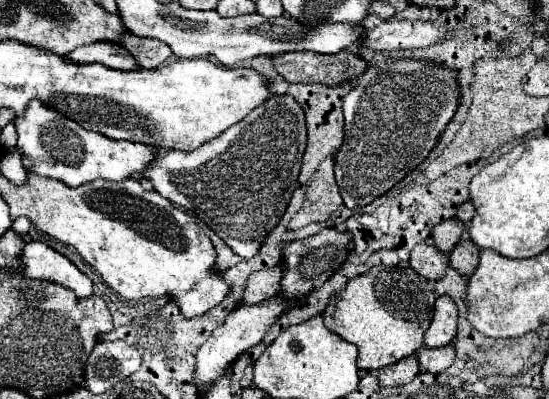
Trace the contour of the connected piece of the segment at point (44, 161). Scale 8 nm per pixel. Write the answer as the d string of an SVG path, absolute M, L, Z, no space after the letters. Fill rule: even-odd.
M40 101L28 103L24 117L16 119L18 129L18 151L22 155L22 165L40 175L64 181L68 187L80 187L96 179L126 181L142 175L142 171L156 159L158 149L152 145L142 145L134 141L114 141L100 133L88 131L78 123L60 117L56 111L40 105Z

